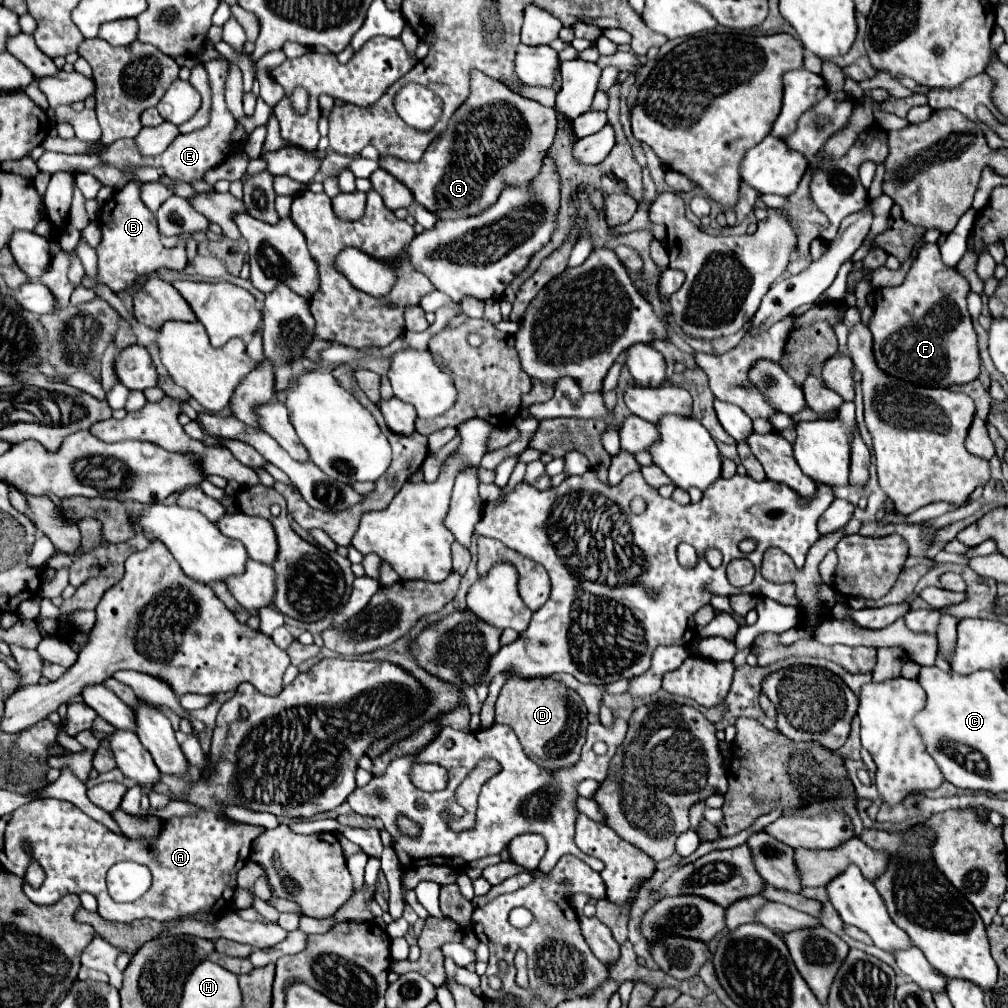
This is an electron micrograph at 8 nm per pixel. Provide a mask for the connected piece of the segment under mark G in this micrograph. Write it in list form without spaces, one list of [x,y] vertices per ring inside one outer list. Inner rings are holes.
[[[472,70],[470,96],[452,114],[448,128],[430,142],[420,162],[384,156],[378,164],[402,180],[412,190],[414,200],[442,220],[472,216],[492,206],[502,188],[526,184],[540,172],[540,156],[552,146],[556,130],[558,116],[554,108],[526,100],[502,82]]]

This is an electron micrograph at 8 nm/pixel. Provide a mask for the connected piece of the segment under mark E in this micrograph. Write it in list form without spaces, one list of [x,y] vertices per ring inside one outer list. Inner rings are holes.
[[[214,59],[208,64],[204,64],[208,74],[210,74],[210,86],[212,86],[212,110],[210,110],[210,122],[208,126],[194,130],[190,134],[180,134],[170,146],[168,150],[164,150],[164,154],[156,156],[156,164],[160,168],[164,168],[164,174],[172,180],[180,180],[180,182],[194,182],[194,180],[202,180],[202,176],[224,162],[226,156],[230,156],[232,152],[232,142],[230,142],[230,134],[236,128],[236,118],[230,114],[225,102],[225,81],[228,76],[228,62],[224,59]]]

